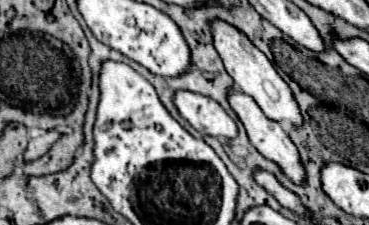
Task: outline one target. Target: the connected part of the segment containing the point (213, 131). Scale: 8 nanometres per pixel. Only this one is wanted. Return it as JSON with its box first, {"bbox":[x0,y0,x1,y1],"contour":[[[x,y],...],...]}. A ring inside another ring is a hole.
{"bbox":[174,90,238,140],"contour":[[[180,90],[174,96],[174,104],[180,110],[182,118],[186,118],[202,136],[214,136],[222,140],[232,140],[238,136],[236,122],[218,102],[210,100],[208,96]]]}

